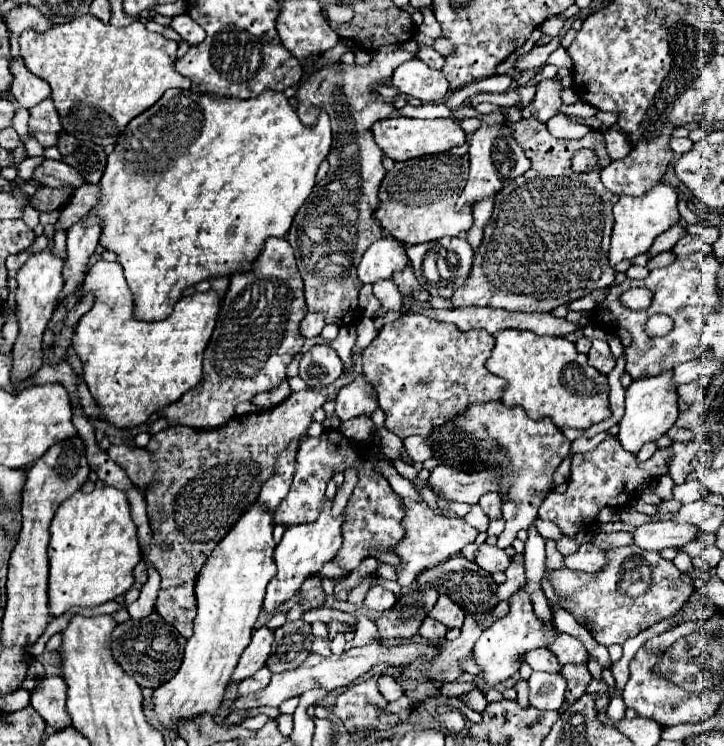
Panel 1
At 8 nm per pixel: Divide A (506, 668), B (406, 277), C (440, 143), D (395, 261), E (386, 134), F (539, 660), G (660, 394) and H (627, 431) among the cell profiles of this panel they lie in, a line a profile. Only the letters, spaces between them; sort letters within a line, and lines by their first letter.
A
B
C E
D
F
G H

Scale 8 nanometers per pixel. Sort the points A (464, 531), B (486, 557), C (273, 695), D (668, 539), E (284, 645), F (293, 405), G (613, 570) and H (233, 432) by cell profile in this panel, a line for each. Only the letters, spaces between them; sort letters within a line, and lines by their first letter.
A
B
C
D
E
F H
G

